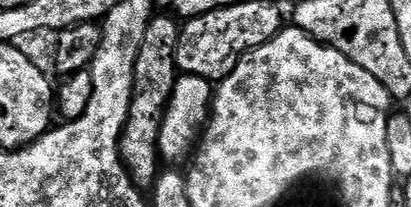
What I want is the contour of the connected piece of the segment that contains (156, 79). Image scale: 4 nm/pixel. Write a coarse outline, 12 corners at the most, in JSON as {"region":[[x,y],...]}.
{"region":[[153,16],[134,63],[120,161],[141,191],[178,76],[181,22]]}

